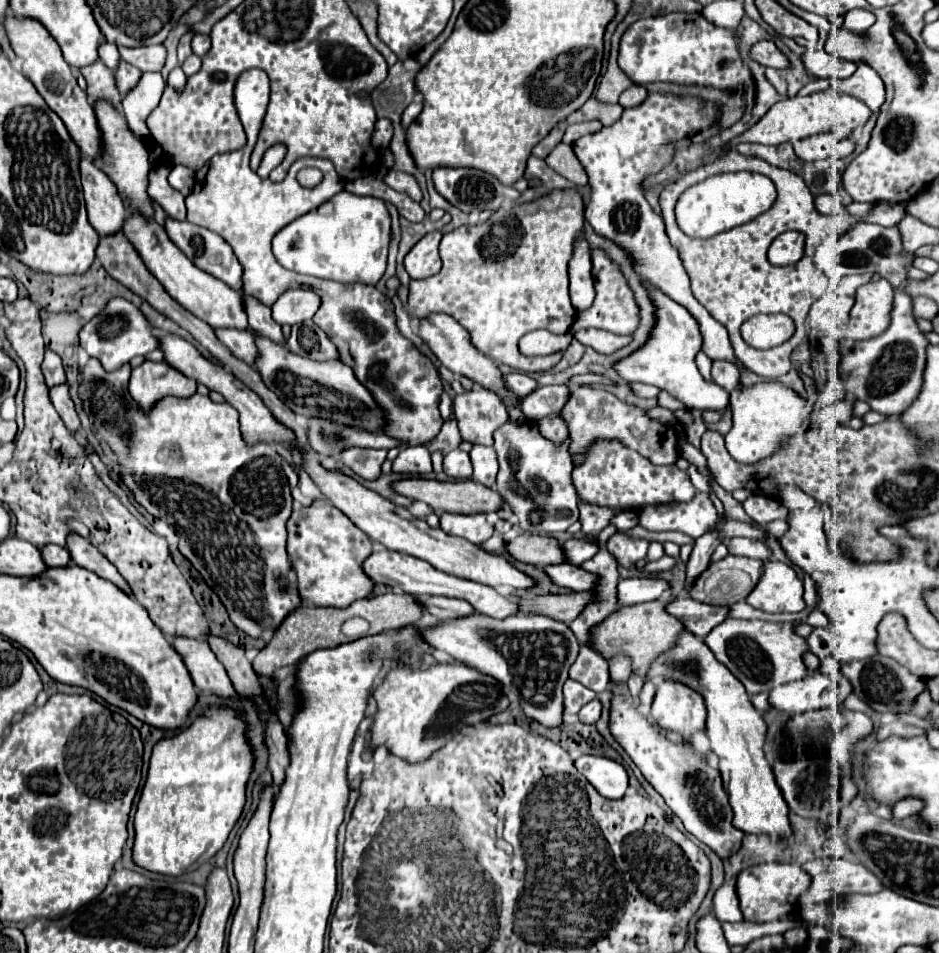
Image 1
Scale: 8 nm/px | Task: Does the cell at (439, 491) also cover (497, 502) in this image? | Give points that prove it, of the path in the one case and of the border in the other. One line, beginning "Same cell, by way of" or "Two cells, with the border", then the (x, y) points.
Same cell, by way of (476, 505)

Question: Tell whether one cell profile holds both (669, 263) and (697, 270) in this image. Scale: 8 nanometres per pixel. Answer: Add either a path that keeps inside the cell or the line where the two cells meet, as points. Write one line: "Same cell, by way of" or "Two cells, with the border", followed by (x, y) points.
Two cells, with the border (662, 216), (670, 244), (678, 252), (682, 266), (689, 276), (694, 298), (708, 310), (712, 318), (715, 318), (727, 328), (731, 343)

